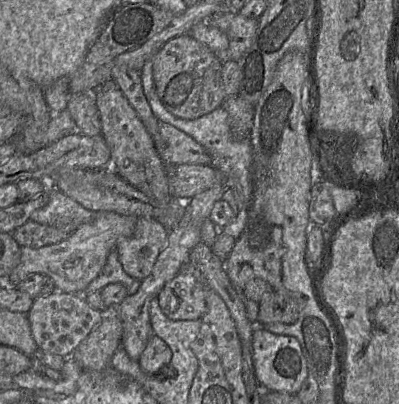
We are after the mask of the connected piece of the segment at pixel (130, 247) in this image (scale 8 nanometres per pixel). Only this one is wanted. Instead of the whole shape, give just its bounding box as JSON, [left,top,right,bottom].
[115,216,169,282]

